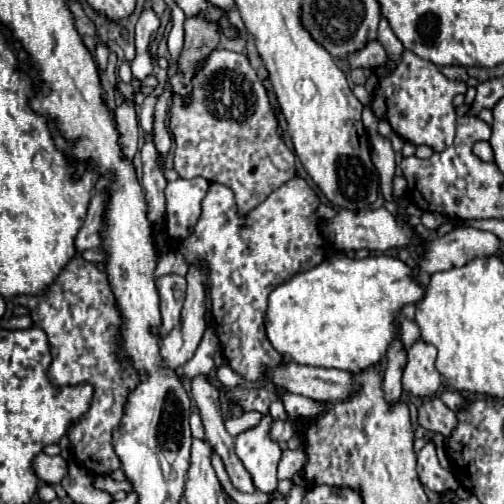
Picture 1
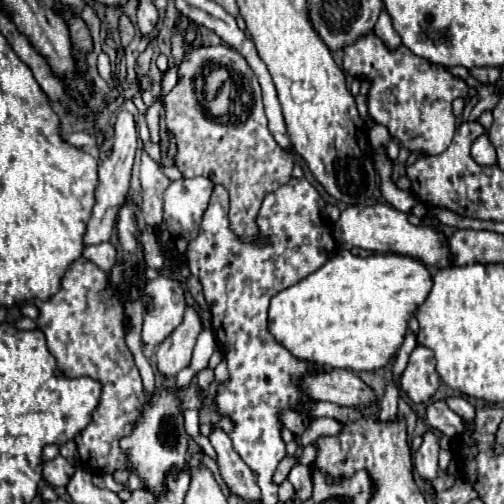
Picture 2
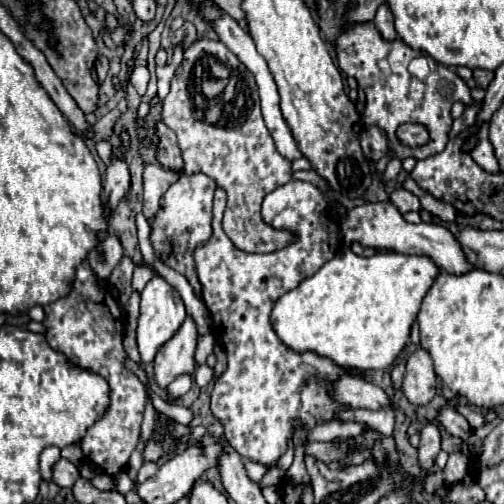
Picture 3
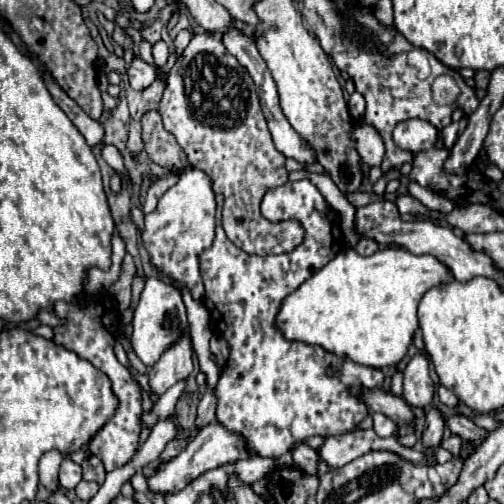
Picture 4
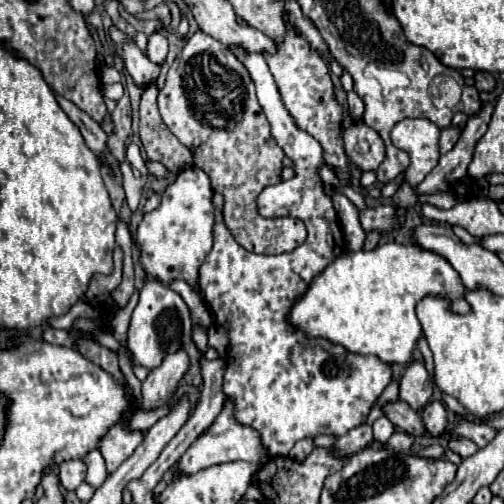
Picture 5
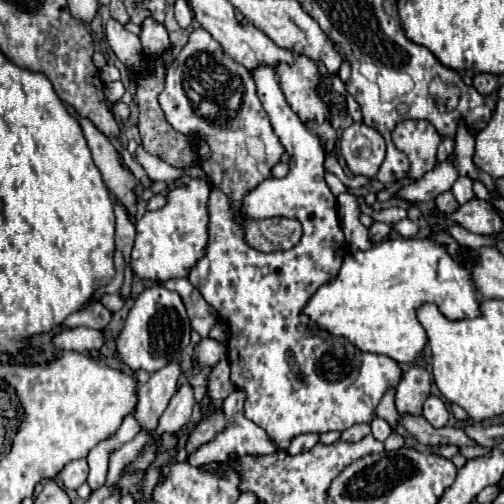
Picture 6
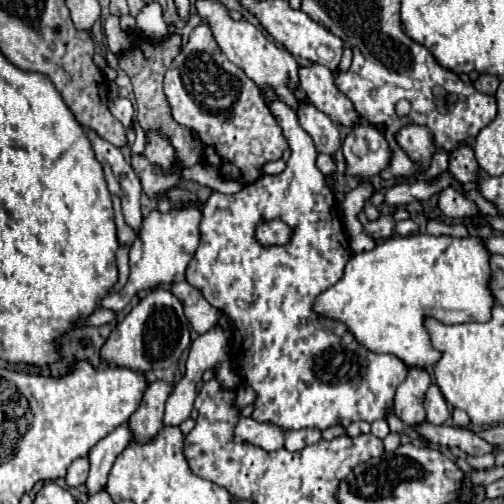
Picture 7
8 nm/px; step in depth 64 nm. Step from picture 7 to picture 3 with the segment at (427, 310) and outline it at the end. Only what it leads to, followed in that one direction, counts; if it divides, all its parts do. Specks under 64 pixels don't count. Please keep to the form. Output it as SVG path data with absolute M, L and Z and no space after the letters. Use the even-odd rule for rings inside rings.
M350 248L340 250L330 262L326 262L314 276L306 278L294 290L286 292L272 310L272 328L278 338L296 352L312 350L320 356L332 358L338 366L356 370L380 370L390 368L402 354L410 328L416 322L422 298L430 290L440 268L428 256L408 256L398 252L376 252L374 256L358 256Z

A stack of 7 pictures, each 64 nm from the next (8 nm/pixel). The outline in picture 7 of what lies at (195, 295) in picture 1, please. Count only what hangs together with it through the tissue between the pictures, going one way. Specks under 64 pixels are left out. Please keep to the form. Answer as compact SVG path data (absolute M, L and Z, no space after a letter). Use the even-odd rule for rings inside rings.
M154 382L148 386L140 408L128 420L134 442L146 444L164 428L162 416L164 416L164 404L170 392L172 392L172 384L168 382Z

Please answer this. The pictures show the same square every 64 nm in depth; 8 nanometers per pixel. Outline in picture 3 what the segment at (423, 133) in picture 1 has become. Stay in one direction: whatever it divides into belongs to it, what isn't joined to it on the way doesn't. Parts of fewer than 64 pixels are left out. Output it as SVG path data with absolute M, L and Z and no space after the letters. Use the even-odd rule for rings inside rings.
M374 22L352 24L352 28L348 28L348 32L344 32L344 36L340 36L340 40L336 40L334 48L336 48L336 58L338 58L338 68L346 76L354 76L358 82L358 88L364 90L364 94L366 94L366 108L362 112L362 122L384 128L384 132L388 136L388 148L392 150L394 158L404 160L404 158L412 156L418 160L418 158L426 158L426 156L442 152L448 142L448 132L452 126L452 116L450 116L452 104L462 102L464 106L470 106L474 102L466 82L456 72L452 72L448 66L444 66L440 62L438 64L432 62L432 72L426 80L414 78L408 72L408 62L416 56L416 52L400 38L396 38L396 40L382 38L382 34L374 26ZM382 60L388 62L388 72L382 72L378 68L378 62L382 62ZM440 80L450 80L454 84L454 94L450 98L442 98L442 94L438 94ZM406 122L420 122L428 128L428 132L430 132L428 146L408 148L398 142L396 128Z

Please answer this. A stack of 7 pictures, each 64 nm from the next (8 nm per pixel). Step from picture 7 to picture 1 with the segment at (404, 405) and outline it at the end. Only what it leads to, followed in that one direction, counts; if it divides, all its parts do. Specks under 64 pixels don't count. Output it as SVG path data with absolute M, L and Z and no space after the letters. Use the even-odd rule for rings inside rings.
M418 340L408 350L408 362L402 374L402 388L418 398L432 398L440 388L440 372L434 366L436 348Z

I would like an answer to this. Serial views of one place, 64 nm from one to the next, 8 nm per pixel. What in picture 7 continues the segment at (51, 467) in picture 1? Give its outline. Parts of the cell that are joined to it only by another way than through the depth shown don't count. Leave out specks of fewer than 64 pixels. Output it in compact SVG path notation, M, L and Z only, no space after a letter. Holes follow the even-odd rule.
M78 458L70 464L68 468L68 474L66 474L66 482L68 486L80 486L86 482L88 478L88 468L90 468L90 462L88 458Z

